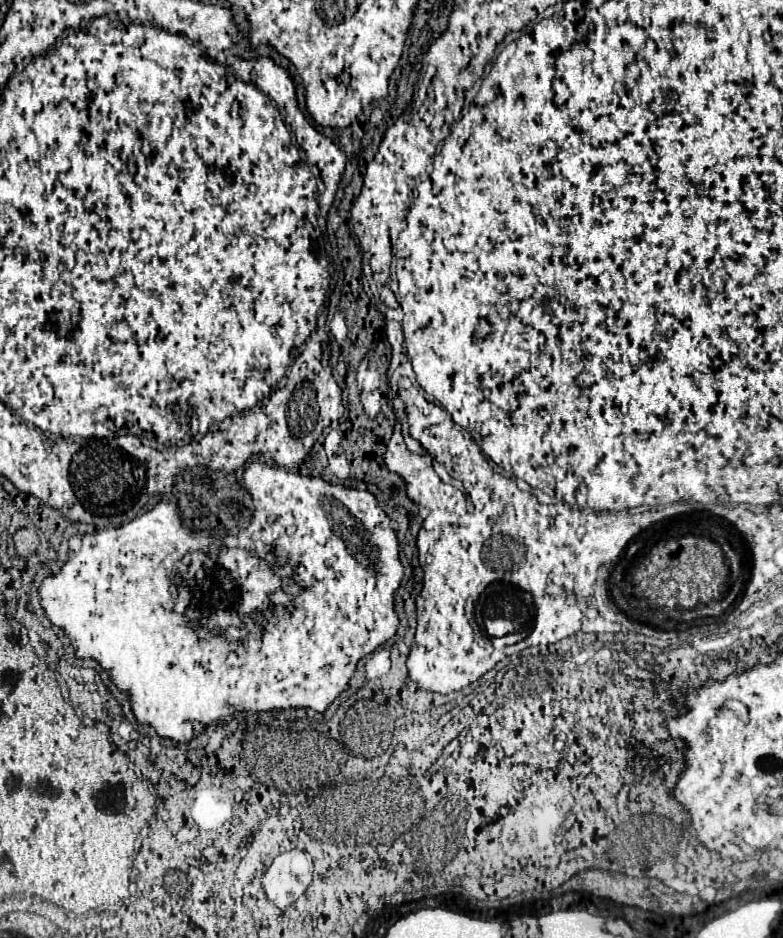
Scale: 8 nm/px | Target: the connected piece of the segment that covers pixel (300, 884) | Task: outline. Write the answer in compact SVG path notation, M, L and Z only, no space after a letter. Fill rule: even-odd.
M305 850L279 854L263 876L263 890L277 908L287 908L305 894L313 876L313 858Z

